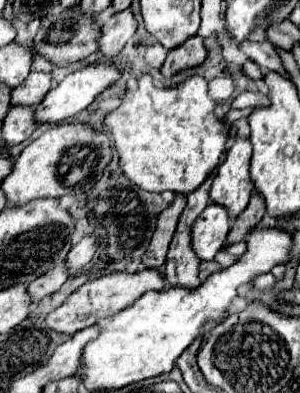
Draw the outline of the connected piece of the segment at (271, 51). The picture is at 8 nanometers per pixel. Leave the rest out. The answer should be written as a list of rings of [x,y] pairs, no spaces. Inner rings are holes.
[[[244,40],[240,42],[240,50],[250,58],[254,60],[262,70],[274,70],[274,68],[284,68],[278,54],[276,54],[276,48],[268,42],[268,40],[262,40],[262,42],[252,42],[252,40]]]

